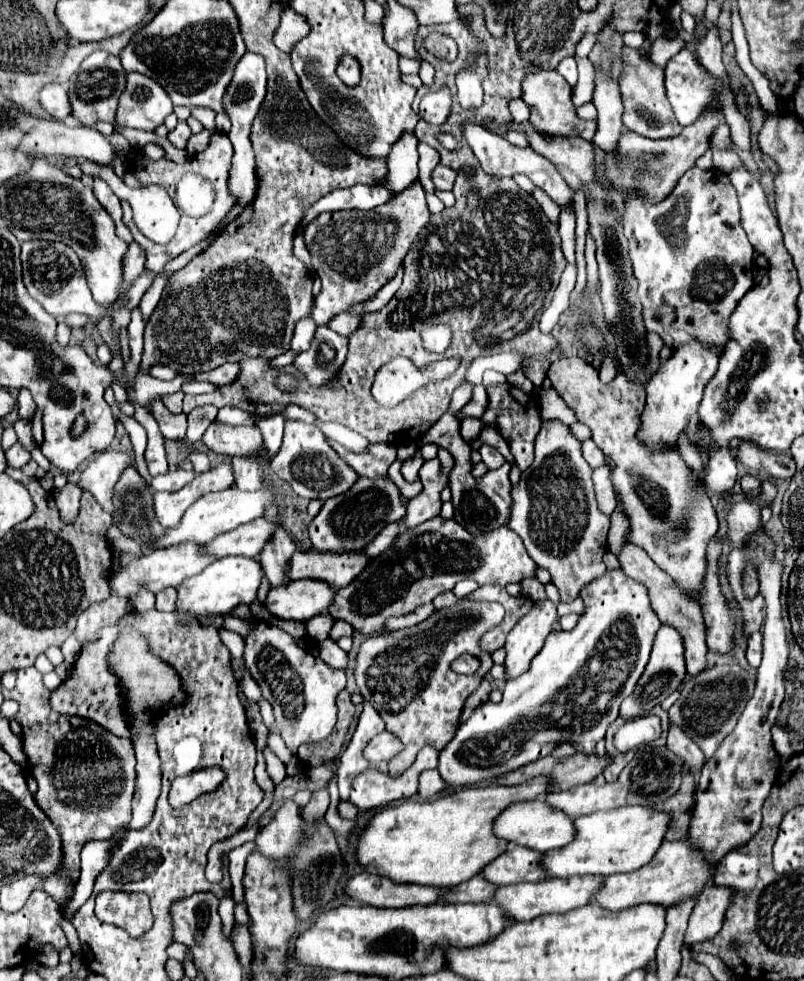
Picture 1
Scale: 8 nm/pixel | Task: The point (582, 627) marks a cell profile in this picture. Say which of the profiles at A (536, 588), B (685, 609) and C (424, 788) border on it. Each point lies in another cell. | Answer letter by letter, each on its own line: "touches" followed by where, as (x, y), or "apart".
A: apart
B: touches (647, 592)
C: touches (441, 777)

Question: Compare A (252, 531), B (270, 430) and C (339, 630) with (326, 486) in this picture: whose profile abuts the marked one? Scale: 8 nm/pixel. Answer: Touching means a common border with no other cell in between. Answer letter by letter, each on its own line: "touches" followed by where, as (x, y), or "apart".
A: apart
B: touches (281, 439)
C: apart

